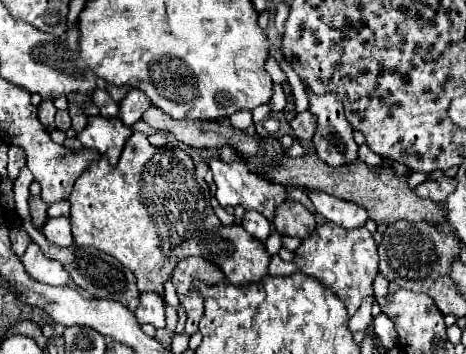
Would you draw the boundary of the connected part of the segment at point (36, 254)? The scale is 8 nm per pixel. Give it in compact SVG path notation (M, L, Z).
M34 242L26 248L26 252L24 252L24 256L20 260L22 260L26 272L32 278L36 278L36 280L40 280L44 284L63 286L70 280L70 276L64 270L64 266L60 262L56 262L56 260L48 260L42 254L40 246L34 244Z

